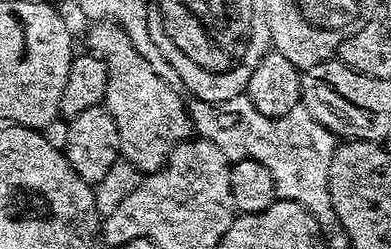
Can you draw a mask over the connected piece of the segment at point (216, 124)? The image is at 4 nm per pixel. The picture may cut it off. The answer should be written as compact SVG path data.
M248 94L236 95L223 103L203 102L201 99L192 98L188 102L190 122L194 132L200 137L218 145L223 155L231 163L239 160L253 159L261 165L267 165L275 182L278 199L291 200L292 203L305 207L317 219L318 226L327 227L334 224L333 206L331 205L329 191L329 173L331 157L337 144L337 137L325 126L319 125L305 106L298 104L290 112L279 118L267 118L251 104Z

